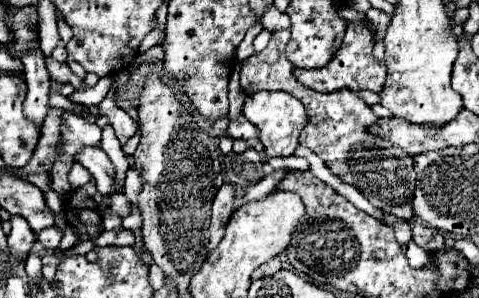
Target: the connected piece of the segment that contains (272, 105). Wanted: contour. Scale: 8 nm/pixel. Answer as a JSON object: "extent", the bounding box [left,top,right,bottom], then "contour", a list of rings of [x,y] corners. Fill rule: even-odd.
{"extent":[242,91,308,157],"contour":[[[260,91],[260,93],[248,95],[244,99],[242,113],[250,123],[254,123],[260,129],[260,141],[262,141],[262,145],[270,157],[292,155],[294,149],[298,147],[300,131],[308,121],[306,109],[296,97],[292,97],[288,93],[276,93],[276,91]]]}

